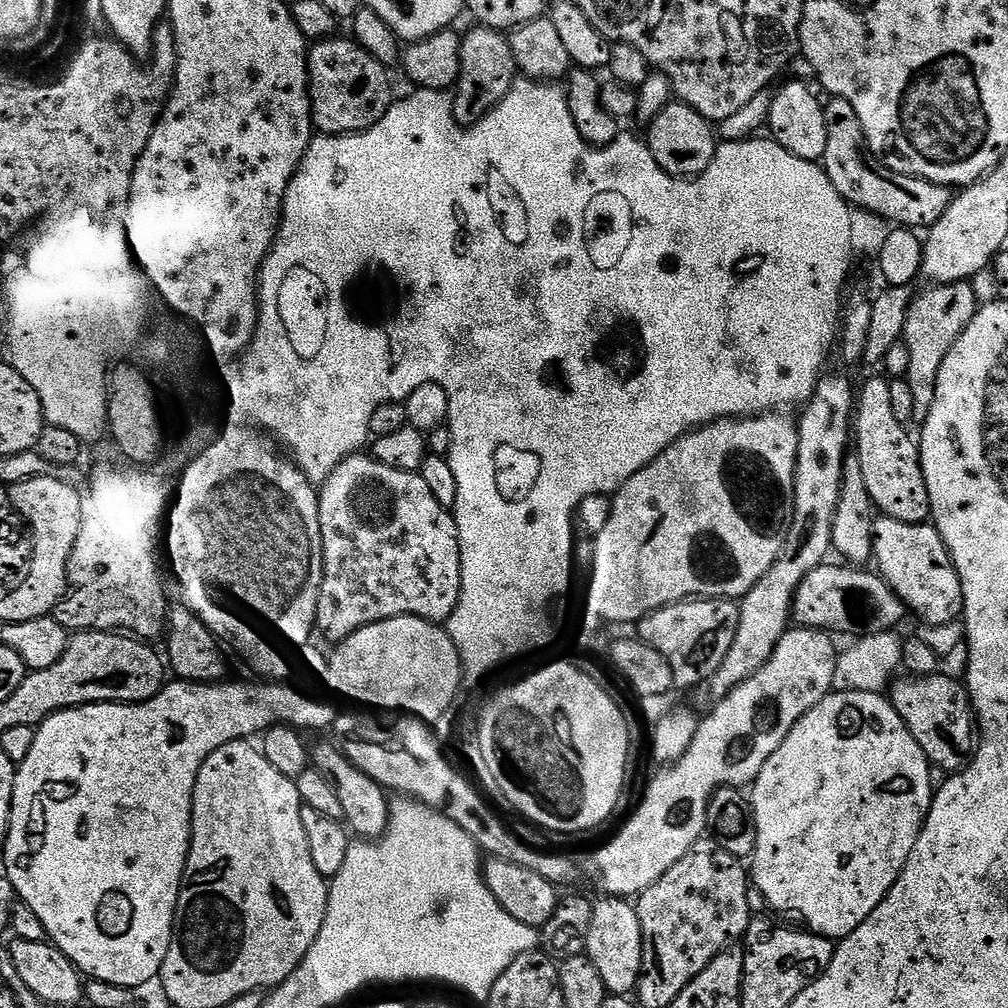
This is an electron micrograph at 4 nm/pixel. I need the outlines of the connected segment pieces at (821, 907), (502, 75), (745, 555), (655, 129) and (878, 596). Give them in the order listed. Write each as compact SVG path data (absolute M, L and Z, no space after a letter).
M837 692L828 693L814 710L802 714L798 722L786 734L786 742L770 754L770 762L762 766L762 774L758 774L756 783L750 788L750 803L752 805L752 817L756 823L756 848L750 857L750 880L755 888L765 895L769 909L776 912L789 912L792 916L801 916L804 919L803 927L807 931L814 932L818 936L824 936L833 942L839 942L854 934L870 914L886 898L890 886L902 874L906 866L906 858L910 858L910 850L914 850L914 842L918 842L922 826L928 817L928 811L932 805L934 795L934 783L932 784L933 765L929 764L922 746L914 742L914 734L902 722L898 710L894 710L891 699L879 692Z
M475 27L465 31L460 41L460 79L454 85L454 111L465 126L488 115L518 78L511 39L501 29Z
M773 410L755 416L743 418L725 418L716 420L712 424L703 424L700 428L693 428L682 438L678 438L654 462L647 464L638 474L634 474L615 493L612 501L610 522L606 522L603 530L598 530L596 536L581 539L574 548L574 572L578 577L578 584L584 587L588 595L588 608L604 620L612 624L632 624L645 620L652 612L665 608L671 604L681 604L683 600L693 598L723 598L733 602L739 601L754 587L774 566L778 554L788 537L788 531L794 518L796 509L796 459L798 458L798 424L788 414L781 414Z
M683 102L668 104L647 125L648 149L657 162L677 178L691 178L705 172L718 147L718 132L713 121L707 120L698 110Z
M825 562L819 564L814 570L810 570L810 574L806 574L806 578L802 578L802 586L798 586L798 590L794 594L794 602L792 603L792 620L795 621L799 627L818 628L827 630L832 634L837 634L836 632L848 632L851 628L857 628L857 633L867 634L870 632L891 632L901 627L899 624L903 622L904 616L906 617L906 605L904 601L901 600L899 594L884 581L883 576L877 574L875 571L872 571L873 573L864 572L868 570L861 570L856 566L845 566L843 563L840 563L841 565L832 563L833 562Z

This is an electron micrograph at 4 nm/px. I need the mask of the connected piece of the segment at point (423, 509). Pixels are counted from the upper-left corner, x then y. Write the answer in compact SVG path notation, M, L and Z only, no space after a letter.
M357 450L347 456L337 468L327 473L328 481L319 489L320 521L322 522L322 546L324 547L324 573L320 583L320 597L316 611L316 628L329 632L335 638L343 638L357 626L383 617L385 614L411 614L422 616L425 620L440 622L447 617L456 605L460 593L460 543L458 542L458 526L451 507L443 504L433 483L423 471L415 472L415 467L399 468L396 464L387 464L376 456L367 456L367 451Z

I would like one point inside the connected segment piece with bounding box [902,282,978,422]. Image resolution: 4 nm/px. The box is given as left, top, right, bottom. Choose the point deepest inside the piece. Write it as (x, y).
(937, 317)

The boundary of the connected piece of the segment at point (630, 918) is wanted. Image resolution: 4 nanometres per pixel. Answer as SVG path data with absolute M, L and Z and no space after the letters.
M600 898L592 905L590 918L590 934L586 955L594 962L598 974L602 974L602 982L609 993L614 996L631 997L640 984L642 970L642 926L638 922L635 907L624 898Z

